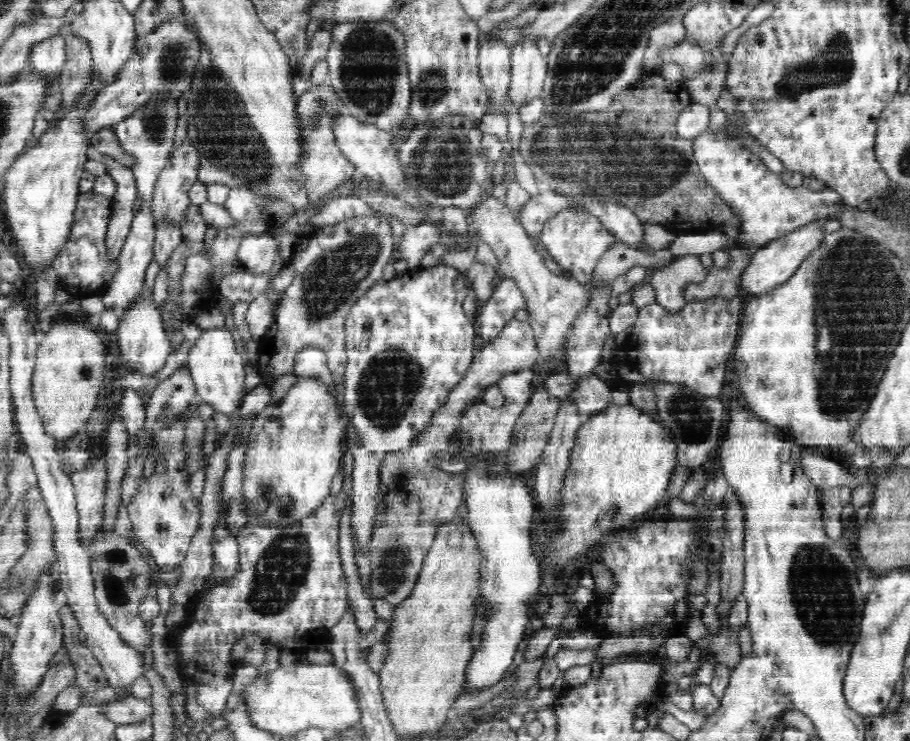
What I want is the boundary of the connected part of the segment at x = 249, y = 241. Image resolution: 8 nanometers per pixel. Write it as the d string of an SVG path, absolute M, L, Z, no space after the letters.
M268 233L246 236L239 247L240 266L252 274L270 273L279 253L277 240Z

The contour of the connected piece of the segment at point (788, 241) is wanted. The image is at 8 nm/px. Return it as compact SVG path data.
M814 222L770 242L762 249L756 250L751 256L749 266L742 274L741 288L752 296L762 295L774 290L780 284L792 279L796 270L809 258L809 254L814 249L820 248L824 240L825 234L822 222Z

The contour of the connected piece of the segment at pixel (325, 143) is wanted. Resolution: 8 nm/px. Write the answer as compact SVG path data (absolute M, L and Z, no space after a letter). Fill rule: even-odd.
M328 82L310 86L302 96L297 97L295 107L295 111L300 112L299 136L304 136L304 164L300 164L299 172L304 172L303 179L308 180L307 199L310 203L356 174L354 163L342 154L334 135L336 118L348 112Z

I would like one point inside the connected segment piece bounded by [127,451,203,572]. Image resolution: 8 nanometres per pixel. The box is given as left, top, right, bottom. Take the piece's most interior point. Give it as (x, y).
(164, 518)

